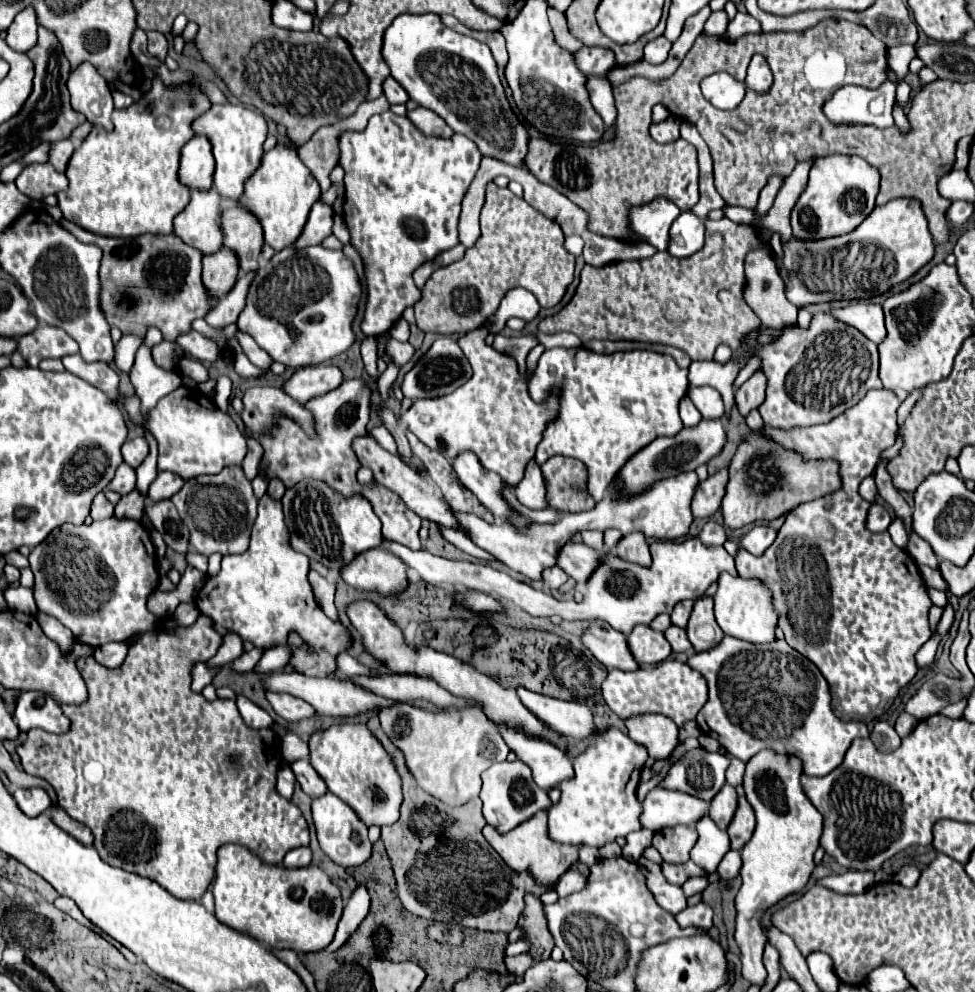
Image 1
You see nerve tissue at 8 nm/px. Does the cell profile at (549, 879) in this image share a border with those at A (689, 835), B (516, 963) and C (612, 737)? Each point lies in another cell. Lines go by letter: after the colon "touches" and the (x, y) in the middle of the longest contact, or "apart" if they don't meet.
A: apart
B: apart
C: touches (552, 838)

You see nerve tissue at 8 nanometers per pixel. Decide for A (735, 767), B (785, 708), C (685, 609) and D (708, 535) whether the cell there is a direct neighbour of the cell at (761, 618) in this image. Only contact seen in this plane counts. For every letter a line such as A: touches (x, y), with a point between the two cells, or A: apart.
A: apart
B: touches (749, 641)
C: apart
D: apart

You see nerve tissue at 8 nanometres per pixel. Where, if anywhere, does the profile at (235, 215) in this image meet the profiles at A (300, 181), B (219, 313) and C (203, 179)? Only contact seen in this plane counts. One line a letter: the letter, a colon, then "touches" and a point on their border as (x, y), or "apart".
A: touches (255, 217)
B: touches (249, 271)
C: apart

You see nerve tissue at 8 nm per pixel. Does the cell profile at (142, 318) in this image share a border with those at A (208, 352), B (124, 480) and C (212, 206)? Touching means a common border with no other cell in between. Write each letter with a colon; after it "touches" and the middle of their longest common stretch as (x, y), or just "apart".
A: touches (181, 333)
B: apart
C: touches (188, 244)

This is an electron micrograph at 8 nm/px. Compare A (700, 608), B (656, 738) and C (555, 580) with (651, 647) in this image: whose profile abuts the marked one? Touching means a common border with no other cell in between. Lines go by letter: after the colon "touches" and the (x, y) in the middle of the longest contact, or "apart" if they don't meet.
A: apart
B: apart
C: apart

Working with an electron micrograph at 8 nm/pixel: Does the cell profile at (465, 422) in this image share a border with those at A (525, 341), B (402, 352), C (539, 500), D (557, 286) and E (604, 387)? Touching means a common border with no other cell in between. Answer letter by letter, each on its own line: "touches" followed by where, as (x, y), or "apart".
A: touches (508, 354)
B: apart
C: touches (523, 475)
D: touches (470, 330)
E: touches (542, 402)

